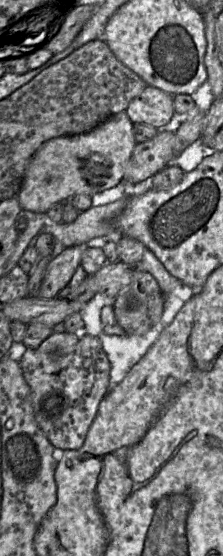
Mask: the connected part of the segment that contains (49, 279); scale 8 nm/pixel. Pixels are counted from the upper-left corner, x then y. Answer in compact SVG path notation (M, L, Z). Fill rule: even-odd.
M86 245L67 247L59 255L51 257L38 292L39 297L53 299L58 296L59 292L70 282L77 267L80 265L85 247Z

